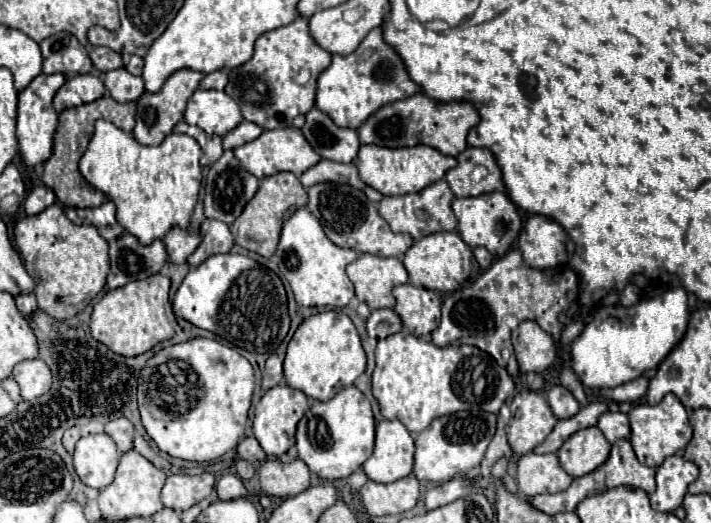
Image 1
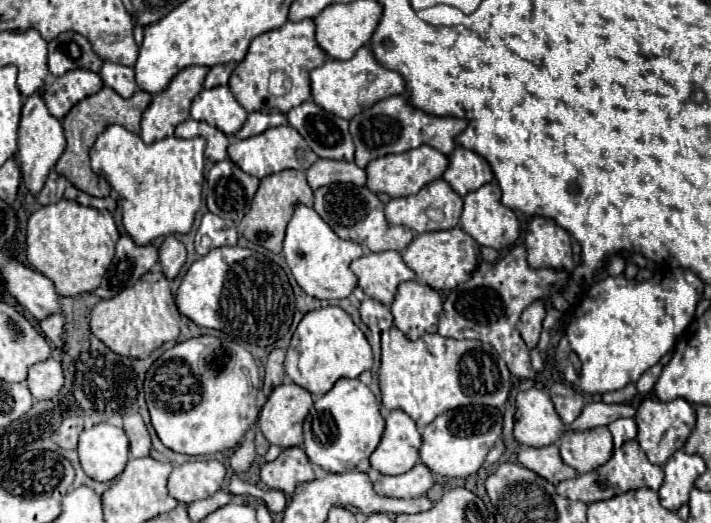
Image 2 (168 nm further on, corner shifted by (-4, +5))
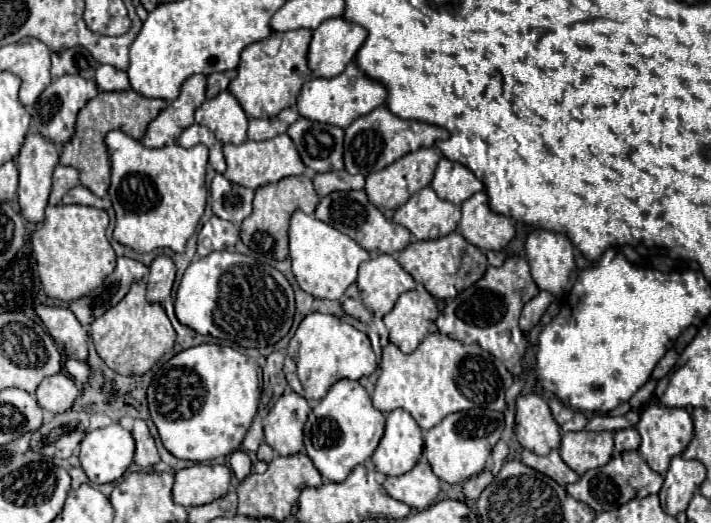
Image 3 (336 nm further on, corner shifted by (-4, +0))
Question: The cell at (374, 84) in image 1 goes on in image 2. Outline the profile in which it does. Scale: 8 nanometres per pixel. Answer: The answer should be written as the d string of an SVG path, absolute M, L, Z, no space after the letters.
M363 45L355 53L355 57L351 57L349 61L327 59L325 65L311 71L313 101L317 105L321 105L325 111L329 111L337 117L345 117L345 119L353 119L357 113L373 107L377 101L381 101L385 97L401 95L405 91L407 91L407 83L405 83L403 75L385 67L383 63L379 63L369 45Z

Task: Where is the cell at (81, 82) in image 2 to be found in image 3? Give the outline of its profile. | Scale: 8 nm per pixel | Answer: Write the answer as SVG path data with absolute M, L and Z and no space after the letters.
M61 76L51 82L39 96L39 100L31 106L31 132L41 134L45 140L53 144L67 144L73 134L75 134L75 122L77 122L77 112L99 94L97 84L93 80L85 80L81 76Z

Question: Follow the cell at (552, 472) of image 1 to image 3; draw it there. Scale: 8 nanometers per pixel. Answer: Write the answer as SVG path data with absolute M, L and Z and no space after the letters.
M523 450L523 462L527 466L533 466L535 470L541 470L545 476L553 478L557 484L561 486L567 486L567 484L573 484L579 480L579 474L573 472L559 456L557 450L553 450L551 454L547 456L539 456L535 452L529 452L529 450Z

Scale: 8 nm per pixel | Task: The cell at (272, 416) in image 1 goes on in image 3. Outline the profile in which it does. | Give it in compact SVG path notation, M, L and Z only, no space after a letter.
M283 394L265 420L265 442L279 454L291 456L303 448L303 426L311 412L309 402L295 394Z

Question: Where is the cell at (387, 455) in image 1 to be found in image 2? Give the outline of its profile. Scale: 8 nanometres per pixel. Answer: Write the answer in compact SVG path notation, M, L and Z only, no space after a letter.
M401 409L391 411L385 419L385 433L371 455L371 467L383 475L401 475L419 459L421 435L415 421Z

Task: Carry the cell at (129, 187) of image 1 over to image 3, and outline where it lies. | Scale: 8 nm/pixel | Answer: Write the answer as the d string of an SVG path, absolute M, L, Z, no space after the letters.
M121 130L107 134L111 156L109 198L115 210L113 238L135 252L169 248L183 252L207 204L207 146L181 148L177 144L147 148Z

